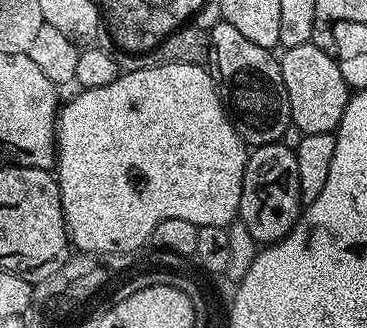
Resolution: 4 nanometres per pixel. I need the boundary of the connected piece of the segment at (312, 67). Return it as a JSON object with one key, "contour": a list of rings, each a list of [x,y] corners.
{"contour":[[[314,43],[288,47],[279,59],[285,93],[289,93],[289,109],[294,130],[303,135],[334,133],[347,108],[349,88],[331,51],[322,51]]]}

